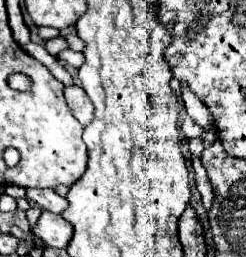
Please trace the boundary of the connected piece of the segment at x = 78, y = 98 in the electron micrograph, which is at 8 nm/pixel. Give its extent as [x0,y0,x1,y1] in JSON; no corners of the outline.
[64,85,94,125]

